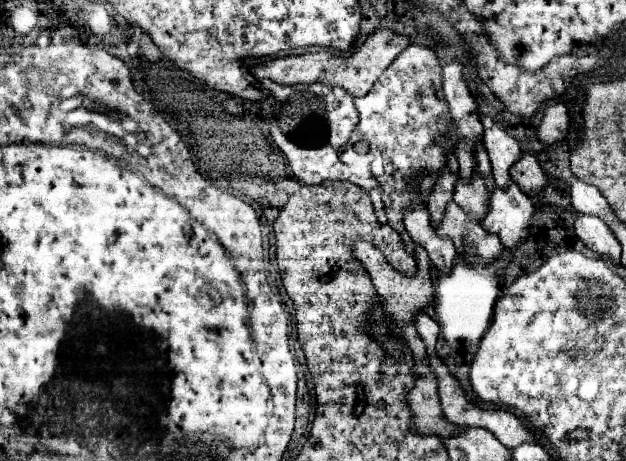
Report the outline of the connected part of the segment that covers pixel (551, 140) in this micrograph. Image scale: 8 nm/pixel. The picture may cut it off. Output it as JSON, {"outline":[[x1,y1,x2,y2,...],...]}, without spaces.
{"outline":[[558,102,558,104,552,104,552,106,546,108,546,112,542,116,542,122,538,126,538,138,544,144,556,146,566,138,568,128,570,128,568,110,562,102]]}

